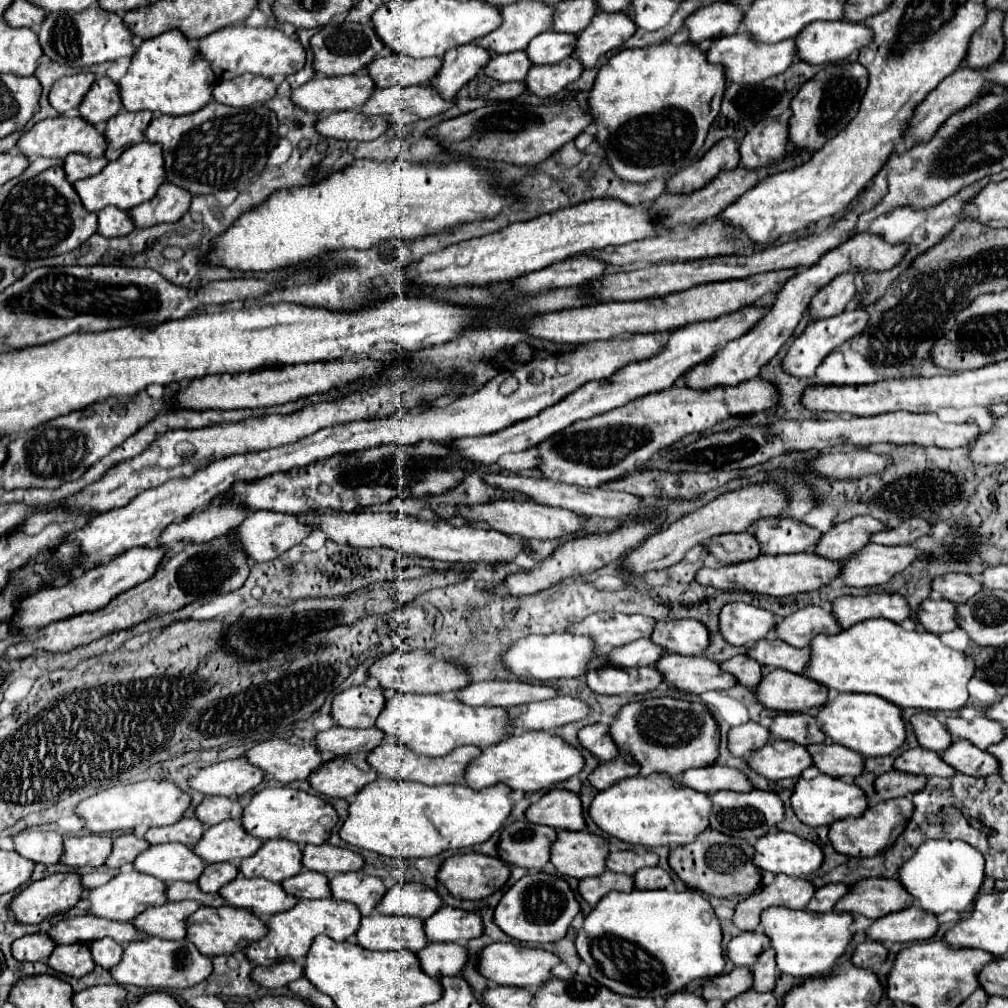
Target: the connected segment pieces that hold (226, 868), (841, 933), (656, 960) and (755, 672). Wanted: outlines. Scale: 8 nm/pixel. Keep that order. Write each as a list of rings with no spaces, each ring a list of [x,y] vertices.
[[[211,863],[205,867],[203,875],[197,879],[199,887],[207,893],[219,891],[223,885],[233,881],[239,875],[239,869],[233,863]]]
[[[771,907],[761,913],[761,925],[777,951],[777,969],[793,977],[823,975],[847,951],[853,939],[851,913],[811,913],[787,907]]]
[[[633,889],[629,893],[623,893],[623,891],[611,891],[607,893],[607,897],[603,897],[595,909],[585,917],[583,921],[583,927],[579,929],[577,933],[577,939],[575,939],[575,945],[577,945],[577,953],[581,957],[583,963],[589,965],[591,969],[591,977],[595,977],[601,985],[609,987],[611,991],[619,993],[619,995],[631,995],[631,997],[653,997],[653,999],[667,999],[671,993],[677,993],[681,991],[687,983],[691,983],[693,979],[705,979],[705,977],[715,977],[723,971],[725,967],[725,959],[723,959],[723,947],[721,947],[721,941],[723,941],[723,931],[721,931],[721,925],[719,925],[719,919],[711,907],[711,903],[703,897],[703,893],[699,891],[639,891],[639,889]]]
[[[737,655],[737,657],[731,657],[729,661],[723,661],[721,669],[733,673],[739,685],[745,685],[745,687],[757,687],[763,677],[761,665],[757,661],[751,661],[751,657],[745,657],[745,655]]]

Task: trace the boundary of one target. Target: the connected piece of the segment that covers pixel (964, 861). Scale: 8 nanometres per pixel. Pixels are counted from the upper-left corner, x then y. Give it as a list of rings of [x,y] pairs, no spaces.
[[[931,839],[925,841],[917,853],[899,869],[899,881],[919,901],[921,909],[941,915],[947,909],[965,911],[979,895],[983,885],[983,855],[965,841]]]

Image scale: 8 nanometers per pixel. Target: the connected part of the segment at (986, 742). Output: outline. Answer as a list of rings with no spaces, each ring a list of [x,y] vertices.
[[[961,717],[947,719],[947,729],[953,737],[967,739],[979,749],[987,749],[989,745],[995,745],[995,741],[1003,739],[1003,727],[999,721],[991,721],[989,717],[975,717],[973,721],[965,721]]]

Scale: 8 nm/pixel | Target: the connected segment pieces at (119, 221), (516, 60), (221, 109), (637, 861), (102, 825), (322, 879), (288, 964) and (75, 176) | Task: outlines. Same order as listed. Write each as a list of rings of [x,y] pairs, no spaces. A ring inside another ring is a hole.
[[[103,209],[99,215],[99,229],[103,237],[121,237],[133,231],[133,221],[129,211],[123,213],[123,209]]]
[[[515,51],[515,53],[507,53],[507,55],[495,55],[487,63],[483,73],[487,73],[489,77],[493,77],[497,81],[523,81],[531,67],[533,67],[533,63],[527,57],[527,53]]]
[[[207,103],[203,109],[183,117],[153,117],[145,135],[151,143],[163,145],[167,181],[195,193],[239,189],[255,181],[265,169],[271,151],[279,143],[279,119],[263,103],[251,107]]]
[[[615,851],[609,855],[607,861],[609,869],[615,873],[625,873],[625,875],[635,875],[643,867],[655,867],[659,863],[659,857],[653,851],[645,853],[635,853],[635,851]]]
[[[145,779],[131,785],[115,785],[97,795],[81,801],[77,805],[77,813],[87,821],[85,827],[93,833],[109,833],[109,831],[133,831],[135,827],[163,827],[173,825],[183,817],[183,813],[191,805],[191,795],[179,789],[175,783],[161,779]]]
[[[301,871],[299,875],[289,877],[281,885],[289,895],[295,895],[299,899],[325,899],[325,897],[331,897],[329,879],[323,873]]]
[[[279,961],[269,967],[259,965],[251,971],[251,979],[263,987],[283,987],[301,977],[303,977],[303,965],[295,961]]]
[[[71,153],[71,155],[65,157],[63,169],[67,173],[69,183],[75,183],[79,179],[87,179],[87,177],[97,175],[105,165],[107,165],[107,159],[105,157],[89,159],[89,157],[83,157],[81,153]]]

